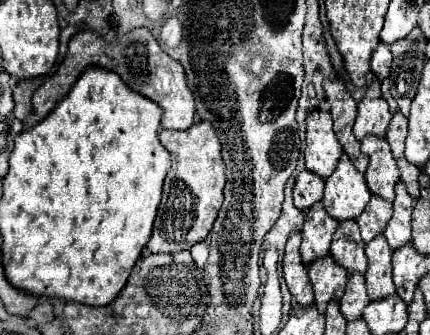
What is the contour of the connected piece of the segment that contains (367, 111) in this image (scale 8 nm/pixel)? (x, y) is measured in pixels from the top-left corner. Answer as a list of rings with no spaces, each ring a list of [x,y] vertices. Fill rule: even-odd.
[[[375,78],[375,82],[367,88],[367,94],[359,102],[359,108],[357,108],[357,120],[353,126],[355,138],[363,140],[369,134],[383,138],[389,128],[389,120],[391,120],[391,112],[389,112],[387,102],[381,96],[379,80]]]

